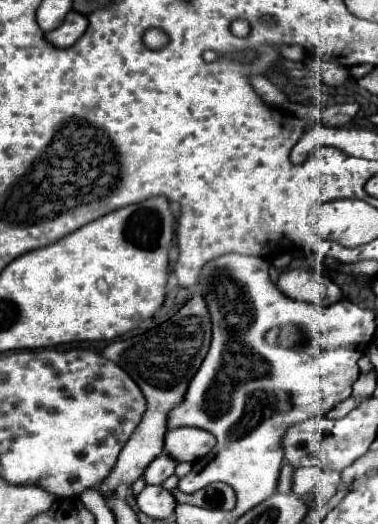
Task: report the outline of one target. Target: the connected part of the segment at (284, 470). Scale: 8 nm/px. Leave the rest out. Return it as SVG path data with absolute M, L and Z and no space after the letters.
M285 463L285 465L281 467L277 493L291 493L291 487L293 487L293 473L295 473L295 467L291 467L289 463Z

